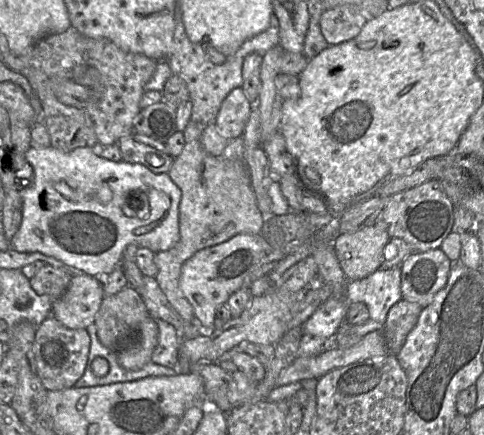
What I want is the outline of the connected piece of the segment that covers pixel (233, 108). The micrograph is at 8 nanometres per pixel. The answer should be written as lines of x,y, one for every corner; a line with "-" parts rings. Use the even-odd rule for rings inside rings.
241,87
233,89
223,100
216,116
217,132
229,139
242,136
252,107

